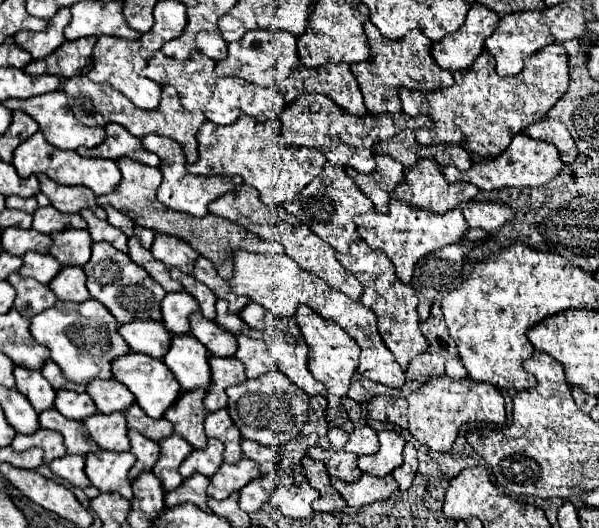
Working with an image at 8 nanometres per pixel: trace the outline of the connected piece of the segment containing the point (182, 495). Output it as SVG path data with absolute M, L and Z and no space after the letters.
M194 474L190 478L186 478L176 490L166 492L164 502L166 506L176 506L176 504L184 504L184 502L192 502L202 510L210 510L208 508L208 496L206 496L206 488L208 488L208 476L202 474Z

